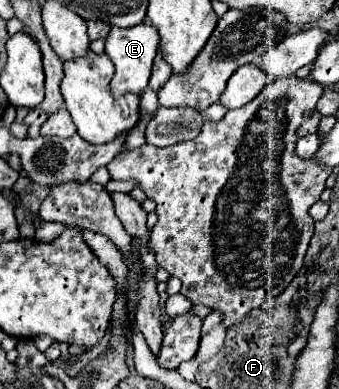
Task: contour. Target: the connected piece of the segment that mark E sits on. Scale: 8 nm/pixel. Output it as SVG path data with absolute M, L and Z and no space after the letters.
M141 23L141 25L129 27L129 29L111 27L111 31L105 39L105 53L109 55L109 59L115 65L115 75L111 79L115 95L123 95L123 93L141 95L143 93L143 89L147 87L149 77L151 77L151 67L157 57L157 47L159 47L159 33L157 33L157 27L153 27L149 23Z

